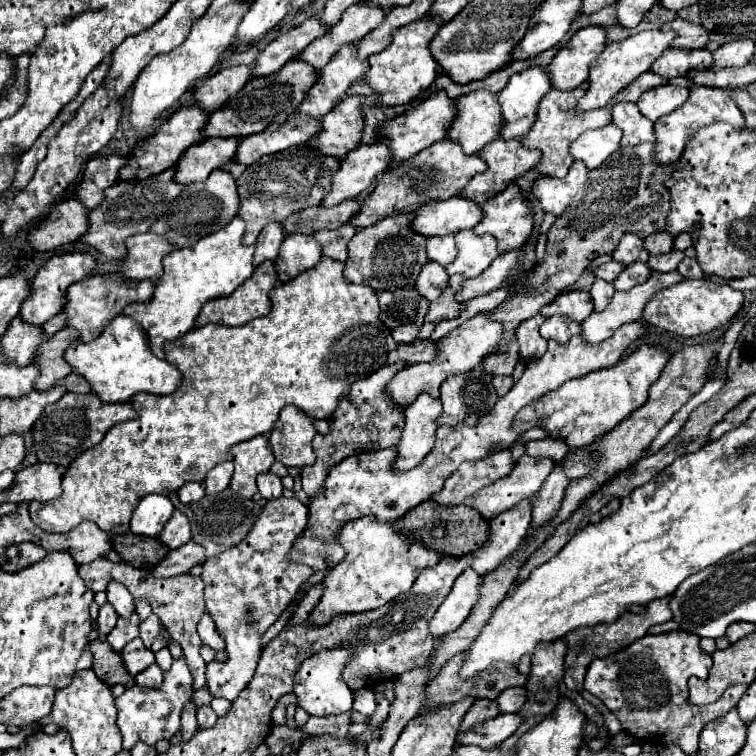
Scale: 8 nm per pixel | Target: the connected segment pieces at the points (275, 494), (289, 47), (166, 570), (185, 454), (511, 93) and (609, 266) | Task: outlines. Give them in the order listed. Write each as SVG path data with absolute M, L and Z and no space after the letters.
M263 473L263 475L257 475L257 487L259 487L259 493L263 499L279 499L281 493L283 493L283 485L281 485L281 479L273 473Z
M311 17L305 19L299 27L279 35L263 51L259 51L251 69L251 77L267 77L271 73L277 73L287 61L295 59L313 39L321 37L325 31L327 29L319 25L319 19Z
M189 541L185 545L181 545L175 551L169 551L167 557L163 557L163 561L159 561L151 573L153 577L171 577L171 575L179 575L179 573L189 573L193 565L203 563L205 559L205 551L201 545Z
M321 259L319 265L315 265L313 269L309 269L307 273L301 273L299 277L291 279L289 283L283 283L283 285L277 285L273 291L271 291L271 313L267 317L261 317L261 319L253 319L249 321L247 325L243 327L223 327L223 325L205 325L205 327L199 327L199 329L191 329L187 335L175 339L175 341L167 341L163 345L163 351L165 351L165 359L175 365L181 375L183 375L183 381L181 381L181 387L171 393L171 395L153 395L150 393L138 393L131 397L131 405L133 409L137 411L137 419L133 421L127 421L127 423L119 423L115 425L109 433L105 433L103 441L91 449L87 449L85 453L81 453L67 469L65 477L63 477L63 495L53 499L51 503L41 503L41 501L31 501L29 503L29 515L31 519L35 521L35 525L39 525L43 531L51 531L51 533L67 533L69 529L73 529L75 525L79 525L81 521L93 521L99 529L107 531L107 533L115 533L115 535L121 535L121 533L127 533L129 531L129 521L131 521L131 513L133 509L137 507L137 503L149 495L149 493L159 493L159 495L169 495L173 491L179 491L185 483L189 481L203 481L207 471L211 471L215 465L223 463L223 461L229 459L229 449L231 445L235 443L241 443L241 441L247 441L247 439L253 439L255 435L265 435L271 431L271 427L275 425L277 417L279 417L279 411L287 405L287 403L295 403L299 405L311 419L327 419L337 403L339 403L339 397L343 397L351 385L359 379L365 379L369 377L373 371L377 371L379 367L383 367L387 363L387 353L397 349L397 343L393 341L391 333L387 333L387 327L381 325L379 321L379 303L377 303L377 295L371 287L367 285L353 285L353 283L347 283L345 277L343 277L343 263L339 261L331 261L331 259Z
M535 65L521 73L515 73L505 89L497 95L503 115L501 137L521 139L529 133L537 119L539 101L551 89L547 67Z
M609 261L609 263L605 263L605 265L597 267L597 269L593 269L593 275L595 275L597 279L605 279L605 281L611 283L623 269L625 269L625 265L617 263L617 261Z

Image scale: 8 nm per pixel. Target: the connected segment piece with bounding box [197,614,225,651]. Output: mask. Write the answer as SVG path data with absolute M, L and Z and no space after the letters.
M204 614L198 625L197 631L204 644L208 645L215 651L225 650L225 642L216 631L214 621L208 614Z

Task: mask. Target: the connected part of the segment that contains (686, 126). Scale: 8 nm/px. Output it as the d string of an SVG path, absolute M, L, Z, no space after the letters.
M691 87L689 89L691 95L685 101L685 105L681 105L683 109L675 109L675 113L669 113L667 117L659 117L659 121L655 121L655 163L659 165L669 165L673 161L677 161L685 149L687 137L695 131L701 129L703 125L711 125L717 121L723 123L731 123L731 125L745 125L743 121L743 113L739 111L739 107L731 101L731 91L733 89L707 89L707 87Z

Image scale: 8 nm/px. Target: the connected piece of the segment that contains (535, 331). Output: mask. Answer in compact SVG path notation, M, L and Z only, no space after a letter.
M535 315L535 317L531 317L519 325L517 341L519 341L519 353L523 357L535 359L535 357L541 357L545 353L547 339L543 339L539 335L539 327L543 321L545 321L543 315Z

